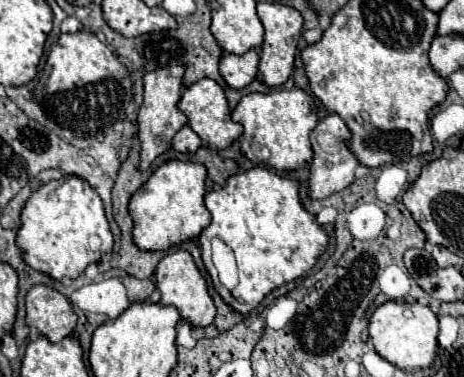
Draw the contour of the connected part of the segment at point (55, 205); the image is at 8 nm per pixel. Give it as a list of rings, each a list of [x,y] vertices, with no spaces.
[[[76,175],[50,181],[32,193],[22,209],[22,227],[16,241],[26,253],[26,263],[56,281],[62,281],[64,275],[66,279],[76,279],[90,263],[100,261],[102,253],[114,247],[100,195]]]

